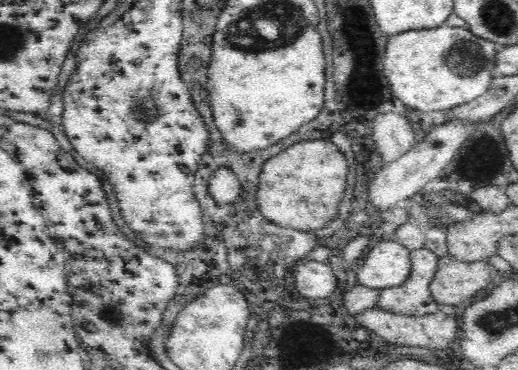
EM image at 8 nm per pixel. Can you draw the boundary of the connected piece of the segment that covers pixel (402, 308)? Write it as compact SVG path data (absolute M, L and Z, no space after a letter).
M426 247L410 251L410 274L404 282L392 288L384 288L378 292L376 307L394 314L424 316L438 311L438 303L430 294L430 280L434 278L439 257Z

